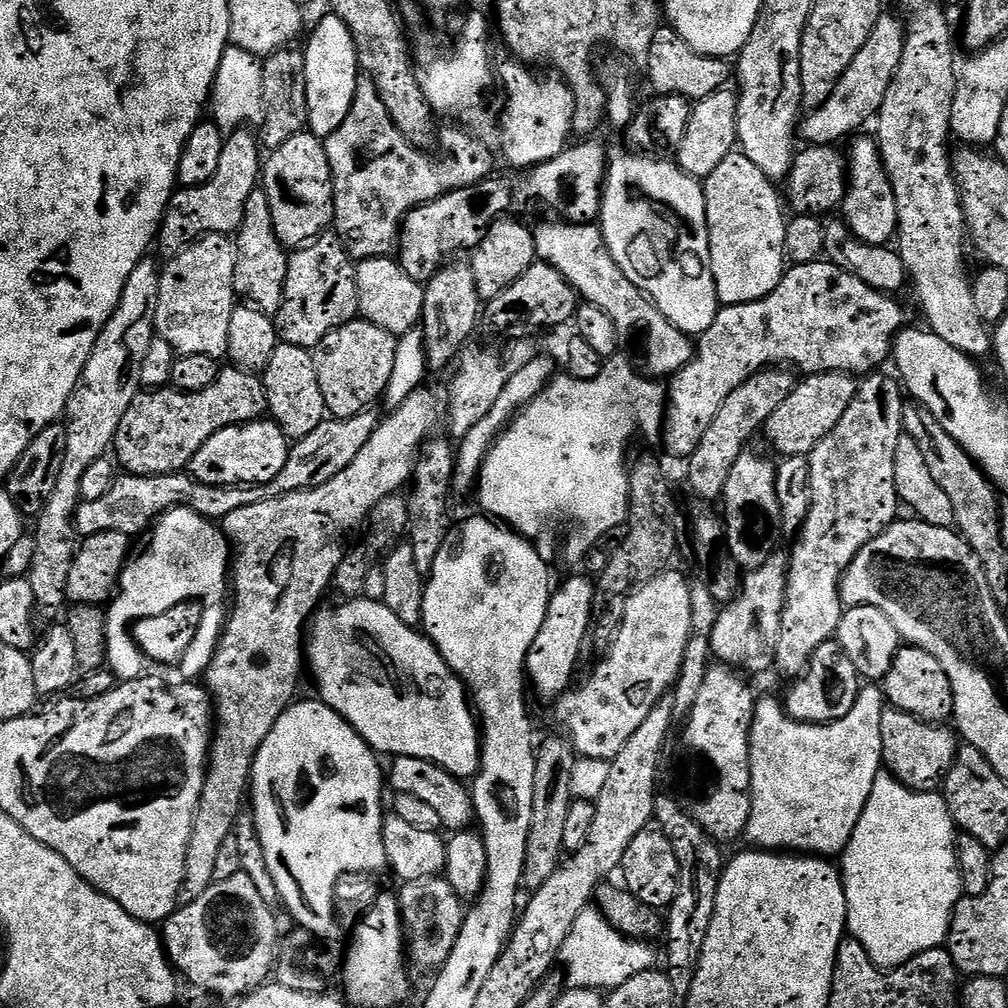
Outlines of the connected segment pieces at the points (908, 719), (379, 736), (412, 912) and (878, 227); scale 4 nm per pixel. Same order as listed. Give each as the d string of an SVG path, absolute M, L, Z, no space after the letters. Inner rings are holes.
M886 706L882 710L883 763L887 771L901 783L917 790L927 789L939 781L956 763L958 736L951 727L929 722L906 710ZM957 740L957 744L956 744Z
M364 598L345 599L348 601L340 609L321 607L310 621L310 627L306 632L306 660L310 668L312 664L312 676L316 679L317 686L320 687L321 693L319 692L319 695L324 703L329 704L334 711L340 713L352 725L352 729L369 744L373 752L377 754L389 752L389 757L392 758L413 756L414 758L428 759L445 768L450 775L456 776L457 779L463 782L471 781L480 771L481 729L478 727L478 716L470 703L470 696L466 691L465 683L453 672L451 666L447 664L439 649L430 641L428 636L421 634L419 631L416 633L415 627L401 626L402 621L392 606L389 606L380 598L377 598L377 600L360 599Z
M443 875L420 877L417 881L405 883L403 887L398 892L398 903L403 923L408 923L408 932L412 935L411 959L413 956L418 963L435 969L448 960L450 952L454 950L454 942L458 942L466 915L465 901Z
M857 135L851 141L852 153L846 156L847 191L842 203L842 218L853 236L864 244L887 245L897 235L894 190L888 181L877 141L871 135L864 135Z

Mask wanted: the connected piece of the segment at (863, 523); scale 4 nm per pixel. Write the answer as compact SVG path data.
M868 374L859 381L856 389L856 396L850 402L850 406L846 410L846 414L842 414L842 422L838 422L834 426L834 430L830 430L830 434L826 434L826 438L822 438L822 442L818 442L818 446L810 454L808 465L810 466L810 486L812 487L812 501L810 502L810 510L808 517L804 523L804 527L800 529L795 537L796 545L790 551L790 563L787 567L788 572L788 591L784 598L784 613L782 614L782 638L778 638L778 650L776 651L775 667L781 668L788 675L788 678L796 678L807 668L812 655L818 650L818 646L822 646L826 641L833 639L840 625L840 619L843 618L846 611L846 605L842 599L842 581L844 573L848 567L854 562L854 558L862 550L862 546L866 546L874 538L878 538L885 532L891 524L898 519L899 508L902 508L902 501L898 490L896 489L896 479L894 478L894 454L898 450L898 442L902 433L905 431L904 409L906 407L906 392L902 387L901 381L895 375L892 376L876 376L880 374Z

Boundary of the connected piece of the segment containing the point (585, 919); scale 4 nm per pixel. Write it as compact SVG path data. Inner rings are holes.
M589 906L582 910L569 932L569 938L562 946L559 959L568 967L566 984L568 988L596 988L605 984L605 989L611 990L623 980L629 980L634 974L649 971L653 967L652 952L647 943L636 938L629 938L608 923L599 907ZM588 928L584 940L580 935Z

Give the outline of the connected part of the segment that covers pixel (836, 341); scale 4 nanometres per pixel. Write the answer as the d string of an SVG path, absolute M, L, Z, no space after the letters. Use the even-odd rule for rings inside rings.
M821 258L809 264L792 264L784 276L766 294L766 298L730 304L721 307L714 322L699 337L691 362L677 370L666 388L666 415L662 429L664 448L672 456L687 458L694 454L702 434L706 434L710 422L718 415L718 406L742 386L755 372L763 372L773 366L797 364L808 374L817 372L850 372L868 374L884 359L889 359L894 348L896 333L905 327L904 308L895 295L862 282L852 272Z

